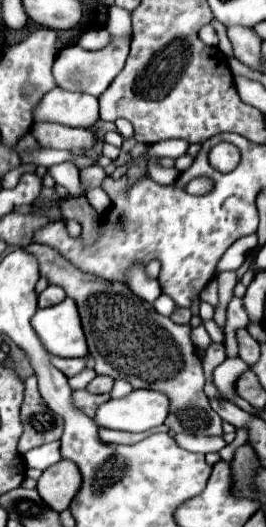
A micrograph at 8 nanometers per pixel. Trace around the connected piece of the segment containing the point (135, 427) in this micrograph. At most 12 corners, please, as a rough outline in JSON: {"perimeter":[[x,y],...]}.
{"perimeter":[[135,389],[103,403],[93,421],[117,431],[163,425],[169,399]]}

